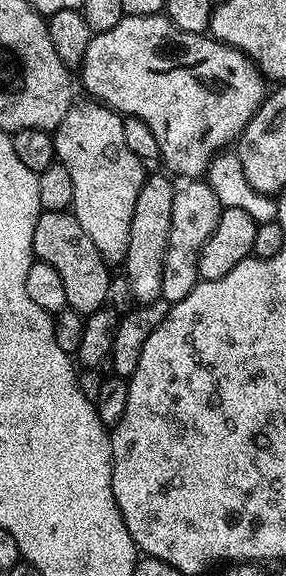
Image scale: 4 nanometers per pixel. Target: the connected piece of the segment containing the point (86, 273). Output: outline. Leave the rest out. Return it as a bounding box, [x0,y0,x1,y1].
[33,210,110,315]

